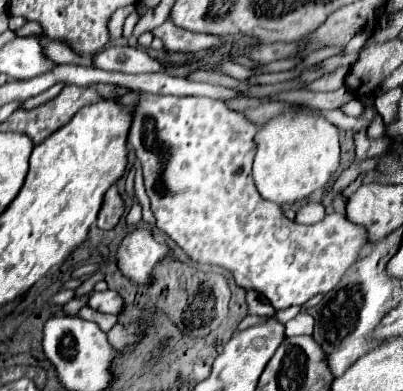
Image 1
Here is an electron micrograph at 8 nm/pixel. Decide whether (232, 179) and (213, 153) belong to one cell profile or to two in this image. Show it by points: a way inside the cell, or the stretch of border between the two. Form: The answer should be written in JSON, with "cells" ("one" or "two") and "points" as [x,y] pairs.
{"cells":"one","points":[[225,182],[213,168]]}

